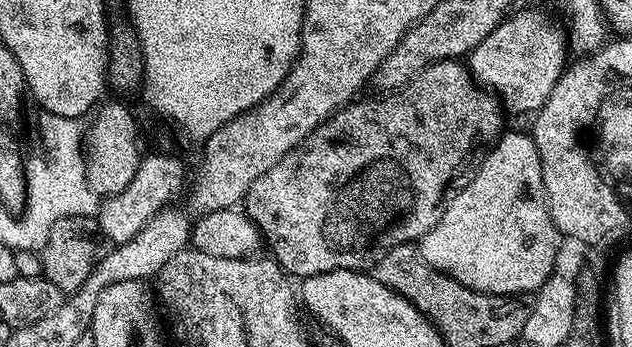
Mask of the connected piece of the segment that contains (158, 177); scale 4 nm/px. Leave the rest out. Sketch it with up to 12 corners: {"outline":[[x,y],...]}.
{"outline":[[157,156],[100,202],[100,236],[127,244],[181,185],[180,156]]}

